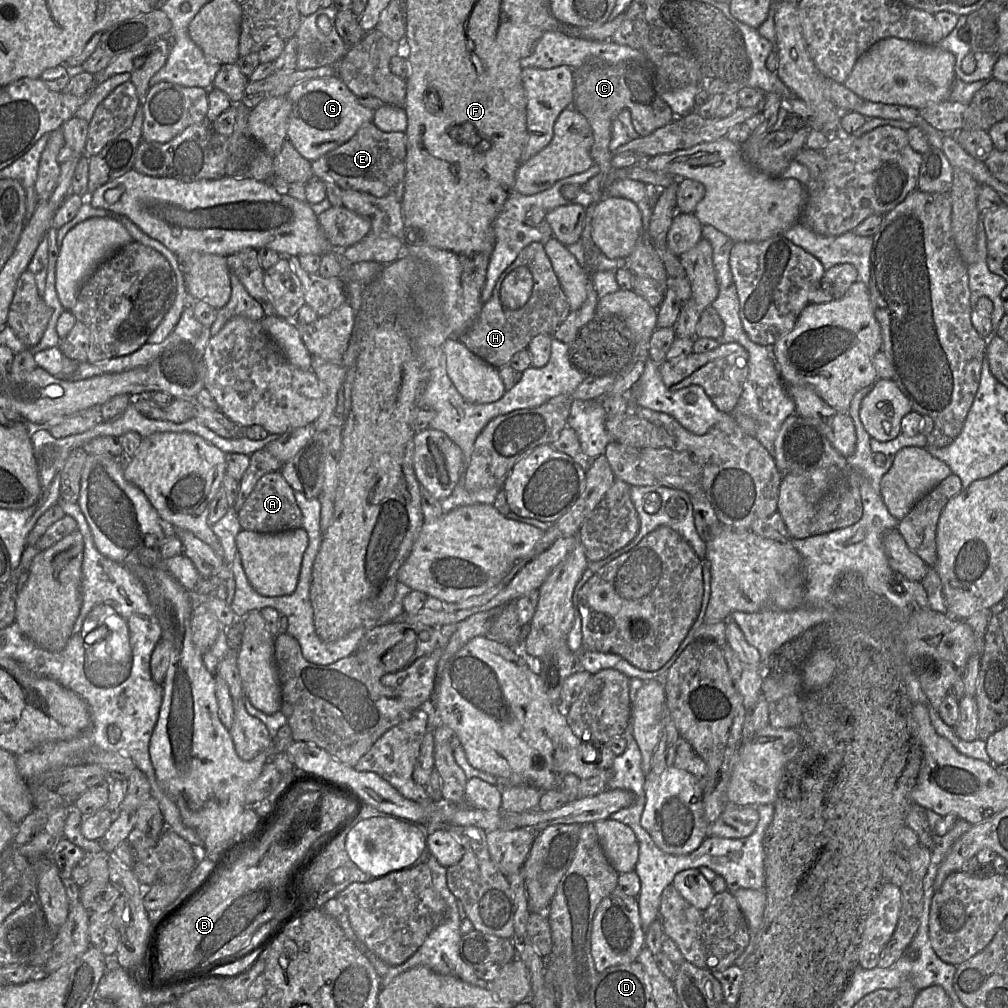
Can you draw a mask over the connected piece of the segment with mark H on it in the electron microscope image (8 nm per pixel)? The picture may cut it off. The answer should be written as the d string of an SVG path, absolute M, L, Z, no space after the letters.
M535 242L522 249L516 260L501 274L491 297L483 303L478 317L458 340L482 360L499 369L507 366L514 354L526 349L535 336L548 334L553 337L570 311L569 303L553 270L551 261L546 255L544 245Z

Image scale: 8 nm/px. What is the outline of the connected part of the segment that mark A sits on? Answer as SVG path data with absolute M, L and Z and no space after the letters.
M280 470L263 475L249 494L237 517L241 529L260 533L278 533L302 528L302 513L296 503L294 490L283 478Z

